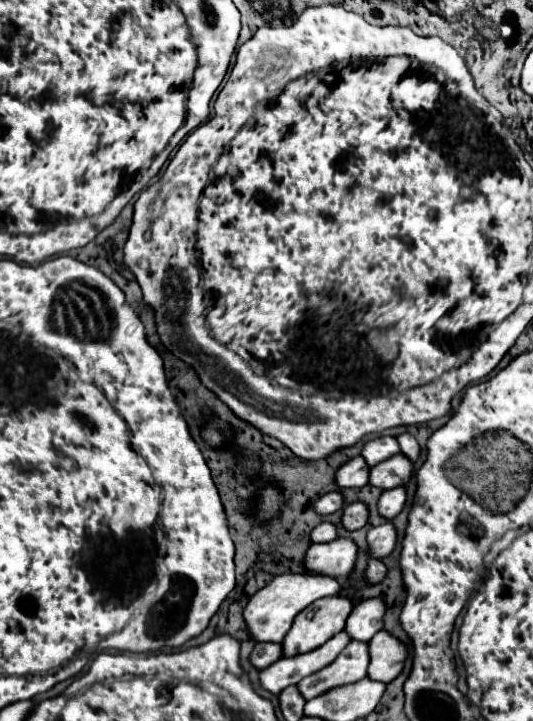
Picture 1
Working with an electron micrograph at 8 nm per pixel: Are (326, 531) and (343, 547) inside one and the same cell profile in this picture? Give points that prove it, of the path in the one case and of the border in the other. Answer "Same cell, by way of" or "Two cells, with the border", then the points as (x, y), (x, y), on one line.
Two cells, with the border (312, 544), (328, 543), (329, 541), (333, 541), (333, 539), (336, 539), (338, 537)

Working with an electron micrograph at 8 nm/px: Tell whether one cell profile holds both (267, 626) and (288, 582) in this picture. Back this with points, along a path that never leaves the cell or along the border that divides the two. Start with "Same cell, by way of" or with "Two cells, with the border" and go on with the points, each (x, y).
Same cell, by way of (281, 606)

